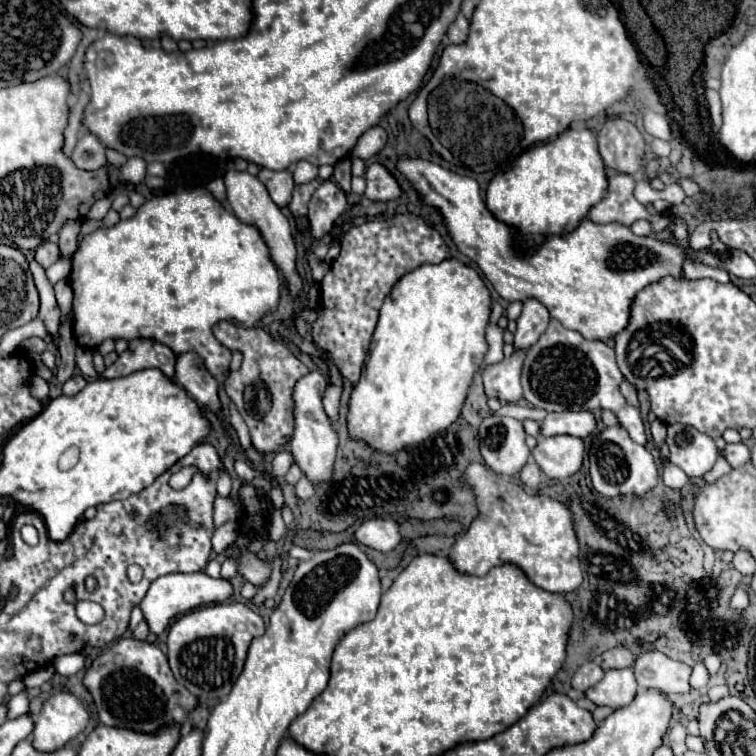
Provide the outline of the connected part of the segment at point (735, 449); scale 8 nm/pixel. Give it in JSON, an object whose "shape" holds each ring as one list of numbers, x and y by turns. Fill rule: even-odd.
{"shape":[[739,442,739,444,727,444,727,448,725,448,725,458,727,458,727,462,731,464,731,468,739,468,739,466,743,466,745,462,751,460,751,450,749,450,749,446,743,444,743,442]]}

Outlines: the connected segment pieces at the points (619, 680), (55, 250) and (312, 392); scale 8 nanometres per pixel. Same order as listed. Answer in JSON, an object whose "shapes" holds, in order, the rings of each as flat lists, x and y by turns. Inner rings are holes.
{"shapes":[[[631,668,607,670,603,680,585,690,585,698,589,698,597,706,609,706,609,708,623,708,631,704,635,694,637,694,637,682]],[[43,242,39,248,37,248,37,254,35,254,35,260,43,266,43,268,49,268,53,262,57,262,61,258,61,252,59,252,59,244,55,242]],[[309,372,297,380,293,386,293,414,295,414,295,434,289,442,289,450,297,462,297,466,307,474,311,482,329,480,329,472,333,472,333,460,337,450,337,432,323,410,323,394,327,388,327,380,319,372]]]}

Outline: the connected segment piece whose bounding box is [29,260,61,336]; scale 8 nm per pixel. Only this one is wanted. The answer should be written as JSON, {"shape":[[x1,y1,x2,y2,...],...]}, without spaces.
{"shape":[[33,260,29,266,31,266,31,274,33,274,33,278,35,278,35,286,37,286,37,290,39,290,39,296,41,296,39,318,43,320,47,332,53,336,53,334,57,334,59,322,61,322,61,312,59,312,57,300,55,300,53,286,49,284,45,272,43,272,43,270,37,270,37,262,35,262,35,260]]}

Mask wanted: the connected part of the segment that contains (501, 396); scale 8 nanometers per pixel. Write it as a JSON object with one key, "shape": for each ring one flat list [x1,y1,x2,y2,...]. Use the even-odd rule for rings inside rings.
{"shape":[[517,350,503,362,487,366,483,370,485,394,501,402,519,402,523,398,523,390,519,382,523,360,525,360,525,352]]}

